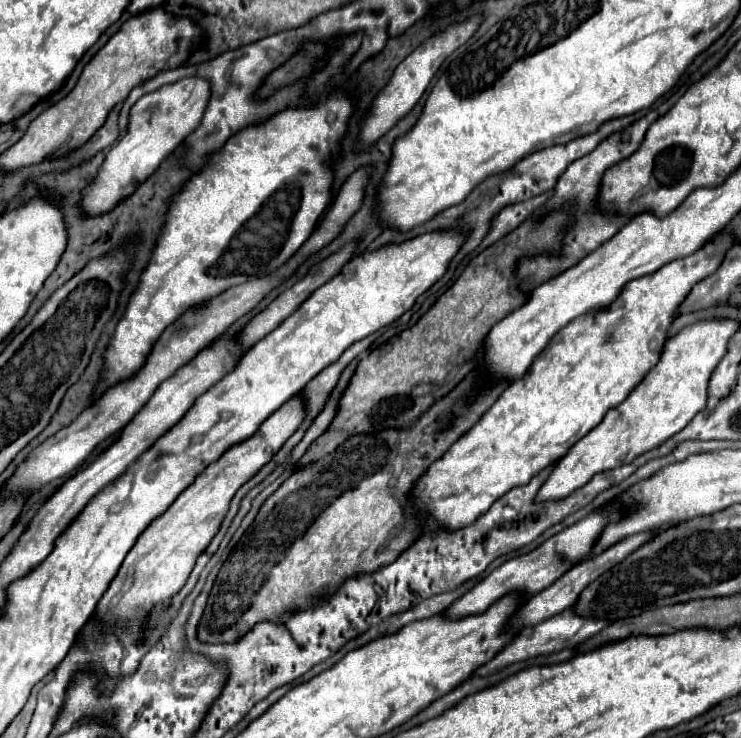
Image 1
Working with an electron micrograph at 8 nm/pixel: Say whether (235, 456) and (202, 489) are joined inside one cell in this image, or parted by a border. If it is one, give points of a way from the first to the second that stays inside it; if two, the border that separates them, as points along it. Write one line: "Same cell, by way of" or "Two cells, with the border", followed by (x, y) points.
Same cell, by way of (211, 475)

